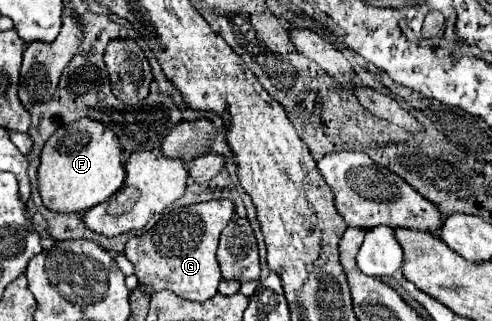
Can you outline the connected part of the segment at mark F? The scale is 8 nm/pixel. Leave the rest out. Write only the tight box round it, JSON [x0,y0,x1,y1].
[37,120,125,214]

